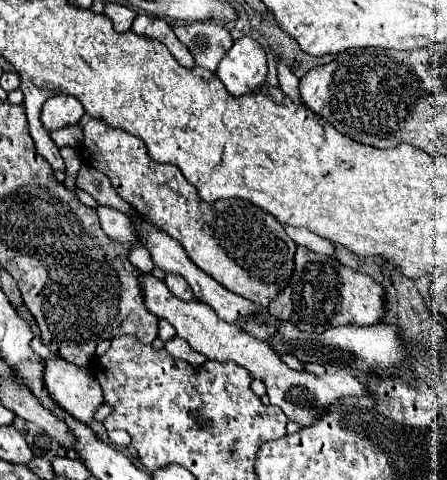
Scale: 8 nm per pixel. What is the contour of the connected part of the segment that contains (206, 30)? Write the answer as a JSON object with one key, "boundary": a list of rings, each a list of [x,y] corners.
{"boundary":[[[193,22],[185,26],[173,26],[173,32],[189,48],[197,66],[203,66],[211,72],[217,70],[225,52],[233,46],[229,30],[215,22]]]}

